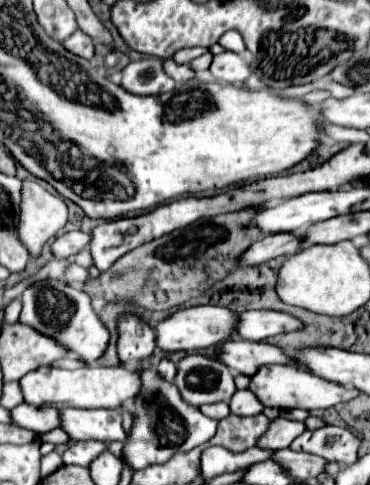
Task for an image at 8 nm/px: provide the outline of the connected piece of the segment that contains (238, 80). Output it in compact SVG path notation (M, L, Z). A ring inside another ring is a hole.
M231 51L213 55L213 63L211 63L209 71L215 77L215 81L223 81L223 83L231 83L231 85L241 85L251 75L247 59L237 53L231 53Z

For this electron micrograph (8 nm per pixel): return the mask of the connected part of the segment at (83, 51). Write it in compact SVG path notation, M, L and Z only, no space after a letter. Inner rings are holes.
M77 29L69 39L67 43L63 43L71 53L79 55L79 57L85 57L85 59L93 59L95 55L95 43L93 39L89 39L89 35L85 35L81 29Z

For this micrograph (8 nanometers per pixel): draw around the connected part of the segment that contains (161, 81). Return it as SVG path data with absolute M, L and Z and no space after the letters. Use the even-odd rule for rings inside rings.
M153 57L129 63L123 69L121 85L133 95L159 95L175 87L175 81L165 75L163 59L158 58L158 65L153 65Z

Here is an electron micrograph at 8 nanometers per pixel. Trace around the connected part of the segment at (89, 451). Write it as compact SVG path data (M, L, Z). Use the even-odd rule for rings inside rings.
M77 441L63 453L65 465L81 465L89 467L93 459L97 459L105 451L105 443L101 441Z

